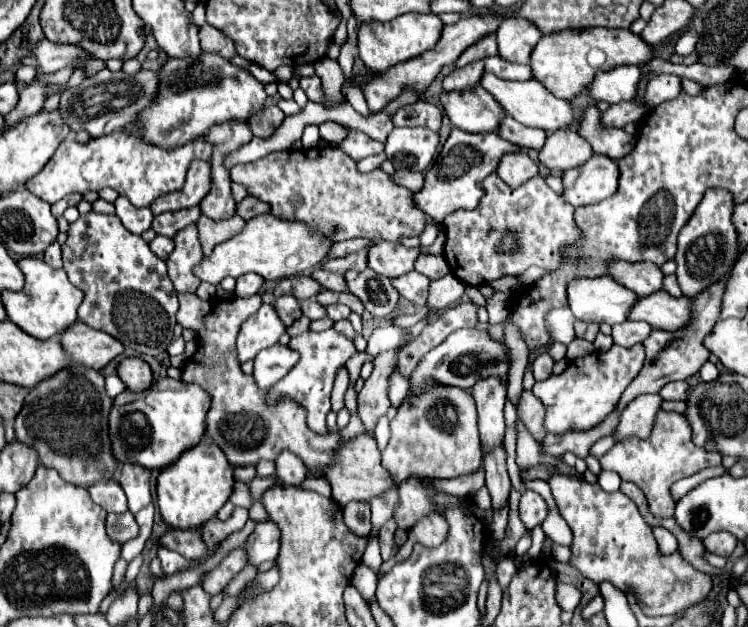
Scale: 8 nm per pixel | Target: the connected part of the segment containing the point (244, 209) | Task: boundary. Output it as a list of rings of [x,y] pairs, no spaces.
[[[246,196],[240,204],[238,204],[238,216],[242,216],[244,220],[250,220],[250,216],[258,216],[258,214],[268,214],[270,206],[262,204],[262,200],[254,200],[254,196]]]

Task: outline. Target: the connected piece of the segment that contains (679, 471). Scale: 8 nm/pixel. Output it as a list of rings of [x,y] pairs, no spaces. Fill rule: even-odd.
[[[660,410],[658,416],[654,418],[652,434],[646,440],[628,438],[616,444],[610,452],[606,452],[600,458],[600,466],[606,470],[614,470],[620,474],[622,480],[640,486],[648,498],[650,512],[658,518],[668,518],[674,516],[674,504],[676,504],[670,498],[670,486],[684,476],[692,476],[704,468],[714,468],[722,464],[722,456],[718,452],[706,452],[704,448],[698,448],[690,436],[692,436],[690,426],[682,414]]]

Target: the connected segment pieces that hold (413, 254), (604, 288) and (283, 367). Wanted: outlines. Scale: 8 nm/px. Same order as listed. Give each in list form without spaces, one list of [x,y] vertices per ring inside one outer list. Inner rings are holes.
[[[380,240],[368,252],[368,266],[378,274],[396,278],[396,276],[402,276],[402,274],[414,270],[414,262],[416,262],[418,254],[420,254],[418,248],[408,250],[402,244]]]
[[[600,276],[600,278],[576,278],[568,284],[568,306],[574,314],[574,318],[588,322],[588,324],[618,324],[626,320],[628,310],[632,308],[632,304],[636,302],[636,294],[620,284],[616,284],[614,280],[610,280],[610,276]]]
[[[274,344],[270,348],[264,348],[254,358],[254,378],[260,388],[270,388],[278,380],[282,380],[290,368],[298,362],[298,352],[294,352],[290,346]]]

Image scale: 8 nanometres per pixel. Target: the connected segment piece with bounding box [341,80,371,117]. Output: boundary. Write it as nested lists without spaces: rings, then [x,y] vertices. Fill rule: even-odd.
[[[344,81],[344,84],[342,84],[341,92],[346,96],[348,103],[351,104],[351,106],[358,113],[365,117],[371,115],[362,91],[359,88],[352,86],[350,81]]]

